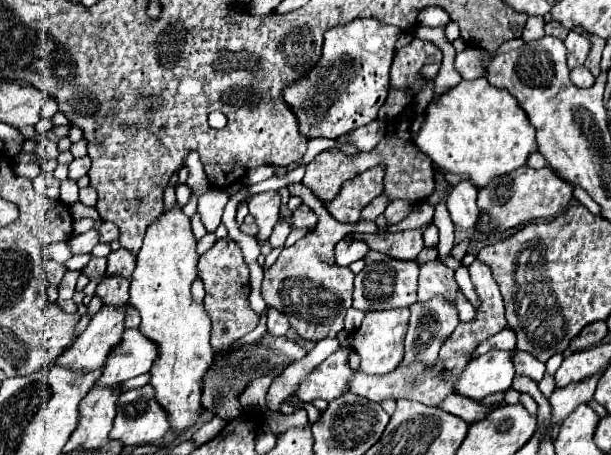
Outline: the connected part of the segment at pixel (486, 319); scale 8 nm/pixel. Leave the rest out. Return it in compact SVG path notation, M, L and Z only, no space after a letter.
M476 259L468 267L468 271L470 271L472 283L476 287L476 293L482 299L482 307L478 309L478 315L476 315L474 321L458 323L454 333L444 341L444 345L440 349L438 363L430 369L424 369L420 363L414 363L410 367L400 365L386 375L366 375L366 373L358 371L358 373L354 373L354 379L350 379L350 391L352 393L362 395L362 397L366 397L370 401L376 401L376 403L380 403L382 399L410 399L410 401L420 401L424 405L438 405L444 397L448 397L454 391L454 383L458 381L458 375L464 371L464 367L472 359L474 347L478 347L478 343L482 343L484 339L488 339L490 335L494 335L494 333L498 333L506 327L502 295L498 291L498 285L492 277L490 267Z

